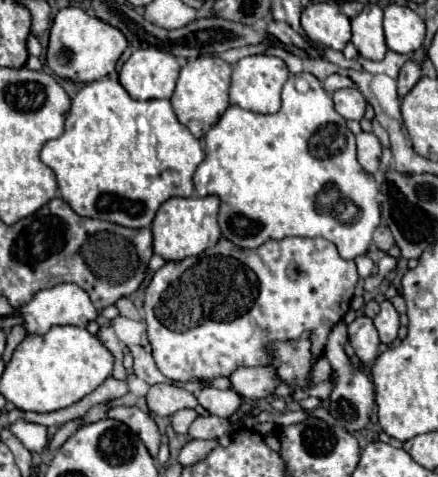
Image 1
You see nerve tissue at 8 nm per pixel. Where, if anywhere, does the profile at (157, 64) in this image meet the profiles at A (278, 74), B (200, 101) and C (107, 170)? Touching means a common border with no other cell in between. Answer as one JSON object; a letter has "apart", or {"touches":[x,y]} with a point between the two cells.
{"A":"apart","B":{"touches":[176,81]},"C":{"touches":[133,97]}}

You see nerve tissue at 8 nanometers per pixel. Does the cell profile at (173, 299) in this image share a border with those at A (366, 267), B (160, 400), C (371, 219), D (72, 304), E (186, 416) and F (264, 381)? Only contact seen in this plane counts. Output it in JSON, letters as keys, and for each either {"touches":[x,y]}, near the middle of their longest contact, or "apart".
{"A":{"touches":[356,268]},"B":{"touches":[178,383]},"C":{"touches":[288,237]},"D":"apart","E":"apart","F":{"touches":[249,366]}}

